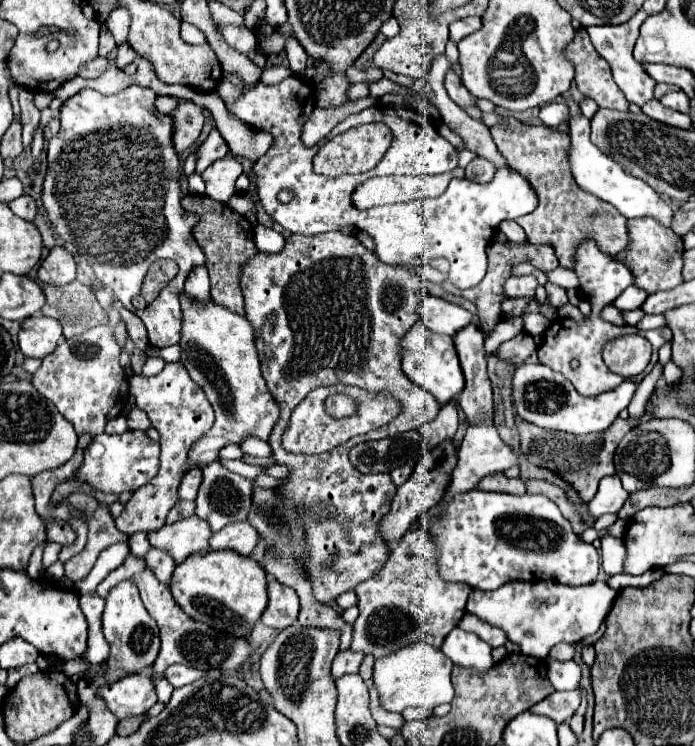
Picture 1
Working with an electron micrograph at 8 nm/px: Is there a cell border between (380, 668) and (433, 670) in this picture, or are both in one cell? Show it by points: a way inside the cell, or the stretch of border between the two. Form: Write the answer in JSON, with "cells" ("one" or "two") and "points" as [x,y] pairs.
{"cells":"one","points":[[407,665]]}

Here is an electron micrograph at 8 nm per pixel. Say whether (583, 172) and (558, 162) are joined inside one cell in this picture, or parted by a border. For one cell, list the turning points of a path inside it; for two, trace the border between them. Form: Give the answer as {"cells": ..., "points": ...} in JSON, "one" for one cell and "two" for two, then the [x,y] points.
{"cells":"two","points":[[566,129],[571,140],[569,163],[577,185],[580,185],[580,188],[586,192],[591,192],[599,199],[613,204],[629,219]]}

